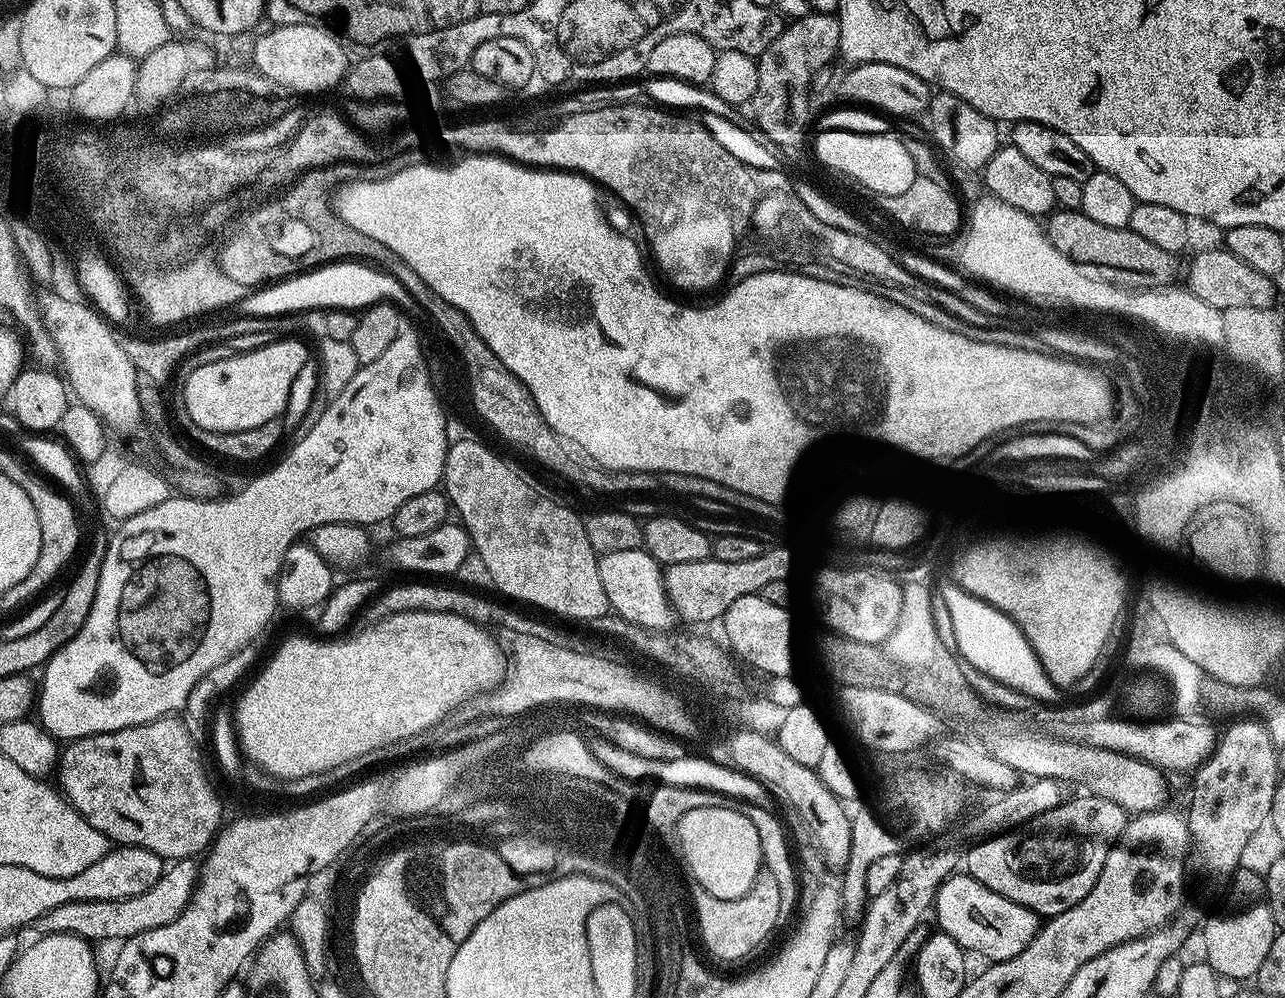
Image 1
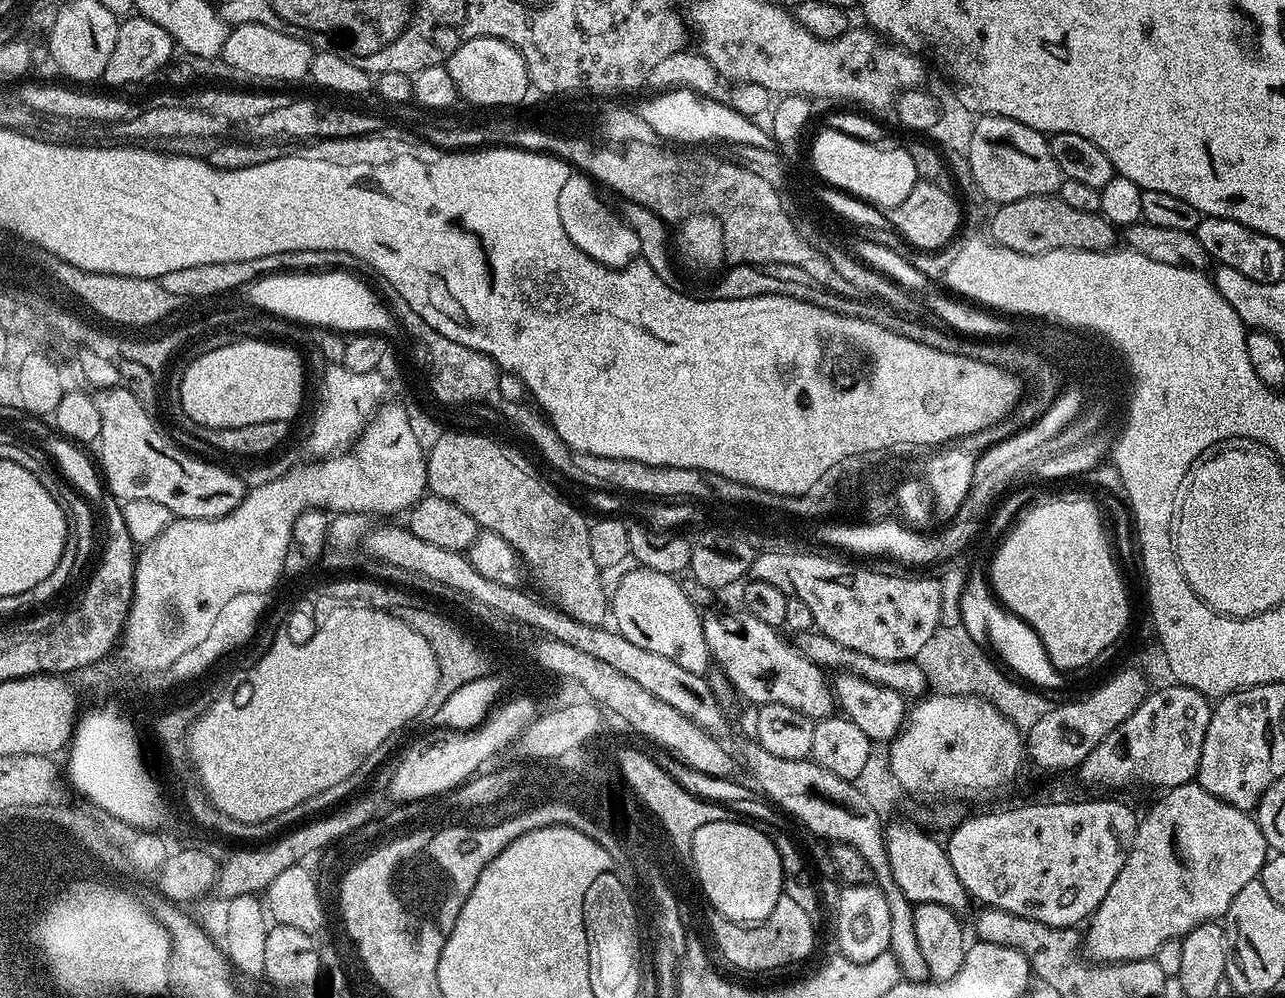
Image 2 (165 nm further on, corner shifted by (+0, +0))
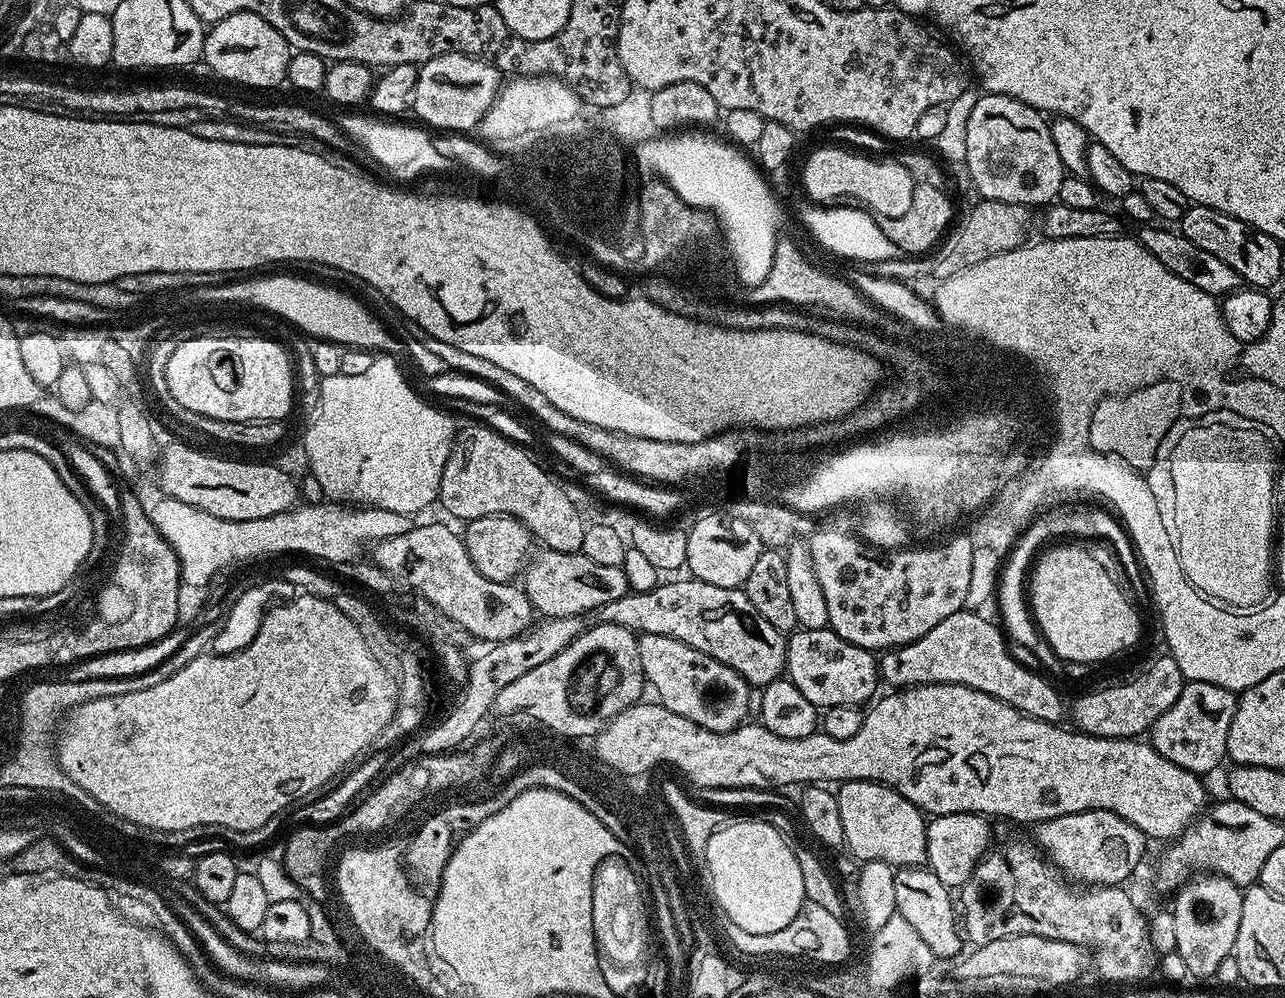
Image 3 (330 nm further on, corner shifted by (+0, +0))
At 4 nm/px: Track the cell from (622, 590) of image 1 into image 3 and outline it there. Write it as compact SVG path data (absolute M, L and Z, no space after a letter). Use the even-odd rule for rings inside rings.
M643 633L637 639L638 654L645 681L656 691L655 699L674 714L690 718L711 732L729 732L749 719L748 692L750 685L730 666L686 646L673 636Z

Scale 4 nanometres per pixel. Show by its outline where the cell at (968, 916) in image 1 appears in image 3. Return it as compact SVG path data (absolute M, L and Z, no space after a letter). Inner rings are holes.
M847 780L839 785L838 810L842 810L842 830L847 851L857 856L857 861L885 860L893 868L918 868L927 861L926 854L926 823L925 813L914 807L902 794L884 784L875 784L873 780Z

